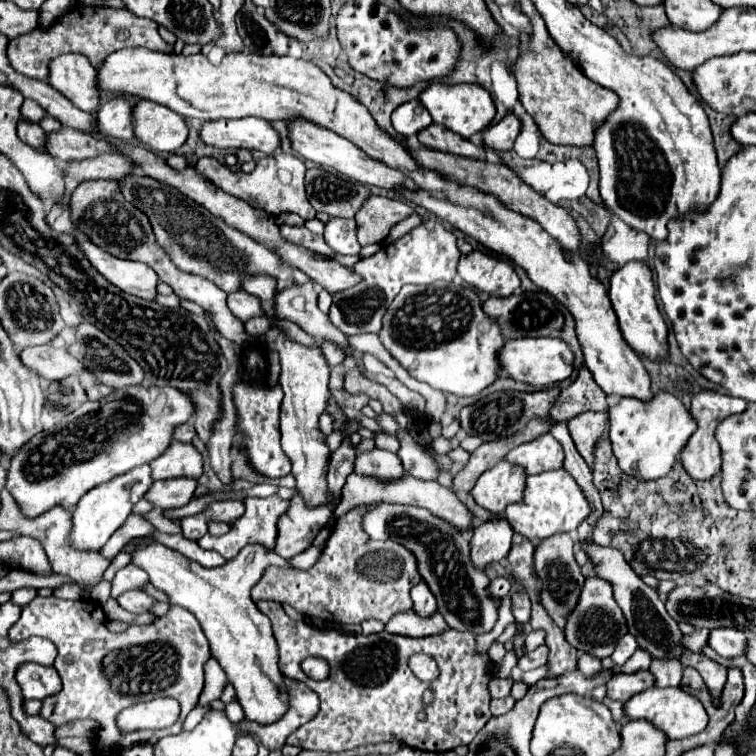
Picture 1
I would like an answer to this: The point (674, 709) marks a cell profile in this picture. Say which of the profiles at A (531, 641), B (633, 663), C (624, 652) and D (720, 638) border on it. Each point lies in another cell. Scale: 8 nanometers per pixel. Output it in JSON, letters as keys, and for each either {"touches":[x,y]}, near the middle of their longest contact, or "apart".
{"A":"apart","B":"apart","C":"apart","D":"apart"}

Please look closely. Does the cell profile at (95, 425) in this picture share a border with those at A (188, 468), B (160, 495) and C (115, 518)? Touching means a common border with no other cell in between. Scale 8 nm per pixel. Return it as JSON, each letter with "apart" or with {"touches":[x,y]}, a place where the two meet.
{"A":{"touches":[162,452]},"B":"apart","C":{"touches":[108,480]}}

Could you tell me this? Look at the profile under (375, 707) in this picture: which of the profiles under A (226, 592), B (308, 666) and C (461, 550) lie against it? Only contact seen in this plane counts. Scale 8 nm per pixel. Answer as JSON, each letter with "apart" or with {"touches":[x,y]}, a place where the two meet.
{"A":{"touches":[273,636]},"B":{"touches":[312,677]},"C":{"touches":[462,631]}}

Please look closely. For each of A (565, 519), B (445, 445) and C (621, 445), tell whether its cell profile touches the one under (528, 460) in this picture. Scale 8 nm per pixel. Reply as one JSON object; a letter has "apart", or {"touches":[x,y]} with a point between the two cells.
{"A":{"touches":[544,471]},"B":"apart","C":"apart"}

